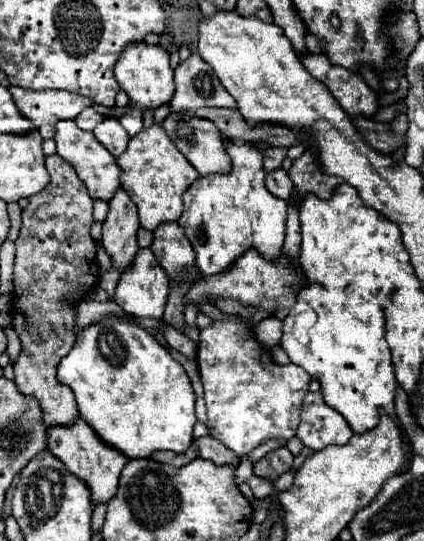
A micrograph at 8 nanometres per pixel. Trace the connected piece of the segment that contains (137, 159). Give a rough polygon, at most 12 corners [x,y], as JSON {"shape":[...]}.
{"shape":[[158,124],[116,162],[146,230],[178,220],[200,178]]}

